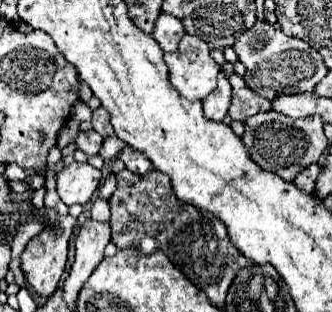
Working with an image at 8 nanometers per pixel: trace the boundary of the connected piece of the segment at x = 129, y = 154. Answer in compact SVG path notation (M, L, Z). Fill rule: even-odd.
M123 148L123 152L119 154L119 160L127 166L127 170L135 172L135 174L149 174L155 170L155 166L149 162L149 158L139 152L139 150L133 150L133 148Z

